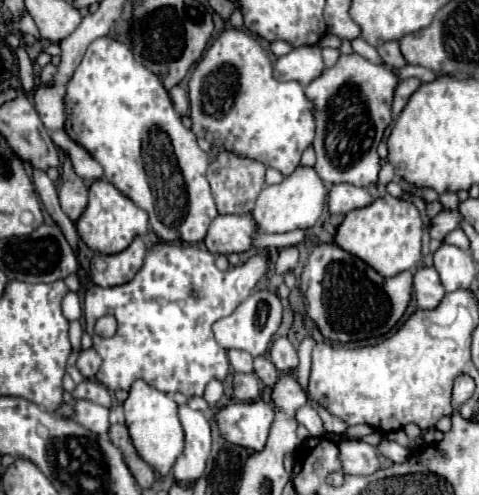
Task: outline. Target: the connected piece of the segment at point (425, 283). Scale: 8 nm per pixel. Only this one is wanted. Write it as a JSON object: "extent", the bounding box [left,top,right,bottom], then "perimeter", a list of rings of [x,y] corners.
{"extent":[413,266,445,310],"perimeter":[[[419,266],[413,274],[413,292],[415,292],[419,308],[423,310],[435,308],[445,296],[437,270],[429,266]]]}

